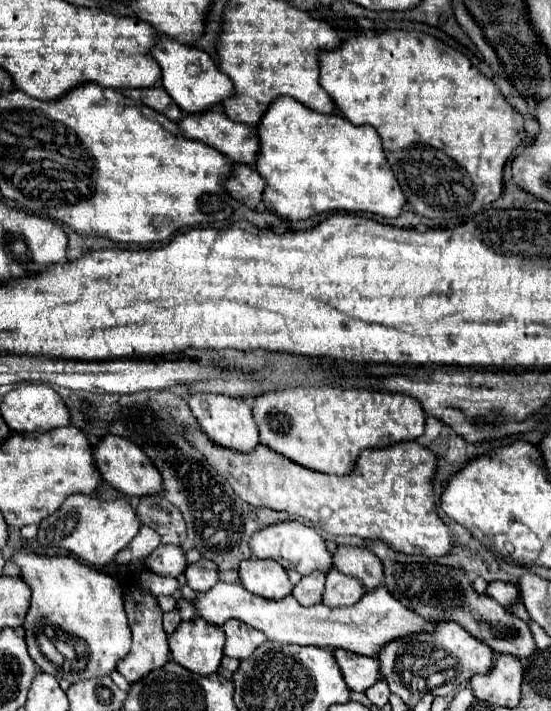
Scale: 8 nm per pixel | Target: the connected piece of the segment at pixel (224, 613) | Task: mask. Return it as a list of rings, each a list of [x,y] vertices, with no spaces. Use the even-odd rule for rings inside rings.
[[[218,581],[210,591],[196,593],[192,603],[200,617],[204,617],[208,623],[218,627],[224,625],[228,619],[240,619],[246,625],[262,631],[272,641],[346,649],[346,651],[368,655],[368,657],[376,657],[380,649],[390,641],[410,637],[416,633],[434,633],[438,623],[432,619],[424,619],[418,613],[404,607],[384,587],[378,587],[376,591],[366,593],[358,603],[350,607],[332,609],[322,603],[312,607],[302,607],[294,599],[294,595],[286,595],[284,599],[272,601],[272,599],[264,599],[260,595],[246,591],[240,583]]]

